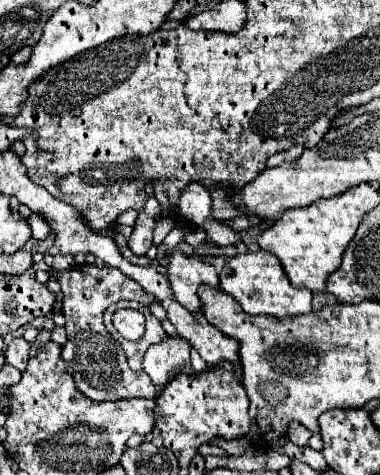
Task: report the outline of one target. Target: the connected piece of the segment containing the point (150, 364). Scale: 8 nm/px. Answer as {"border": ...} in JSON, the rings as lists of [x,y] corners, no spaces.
{"border":[[[166,335],[164,341],[154,343],[148,347],[146,355],[144,355],[144,371],[150,375],[152,383],[164,385],[168,381],[168,375],[172,373],[172,369],[186,365],[190,373],[194,373],[190,369],[190,343],[180,337],[180,335]]]}

